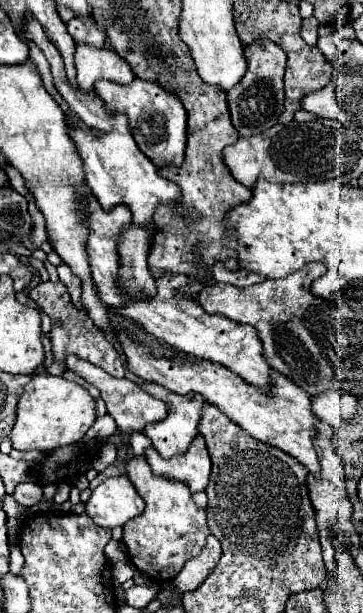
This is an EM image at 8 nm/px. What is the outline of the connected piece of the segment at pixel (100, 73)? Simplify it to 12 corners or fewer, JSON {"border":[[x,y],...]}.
{"border":[[76,44],[78,84],[94,92],[98,80],[132,84],[128,62],[110,48]]}

